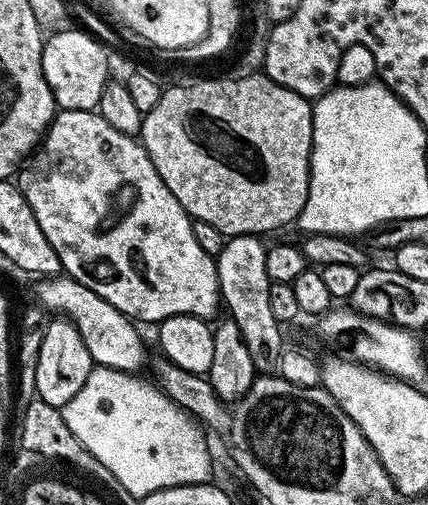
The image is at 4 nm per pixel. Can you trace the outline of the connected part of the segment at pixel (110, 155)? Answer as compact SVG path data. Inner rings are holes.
M56 111L55 118L51 121L51 126L41 141L41 147L24 163L18 173L17 187L22 190L25 202L29 202L29 210L33 210L33 218L37 218L37 226L41 226L45 238L49 238L49 246L53 246L53 250L57 250L60 269L72 280L81 282L81 286L89 286L89 290L93 290L93 294L101 294L101 298L105 298L105 302L109 302L109 306L121 310L121 314L125 314L130 320L136 322L144 320L145 323L152 324L152 326L174 316L196 316L210 321L211 315L217 310L220 311L221 301L215 261L212 256L205 254L205 250L201 250L197 238L193 238L191 217L181 206L181 202L177 202L177 198L173 198L169 186L165 186L165 182L161 182L161 174L157 174L142 143L136 137L121 134L121 130L113 130L113 126L109 126L109 122L105 122L105 118L101 118L98 111Z

